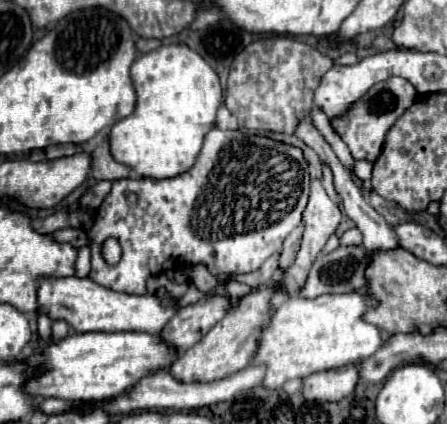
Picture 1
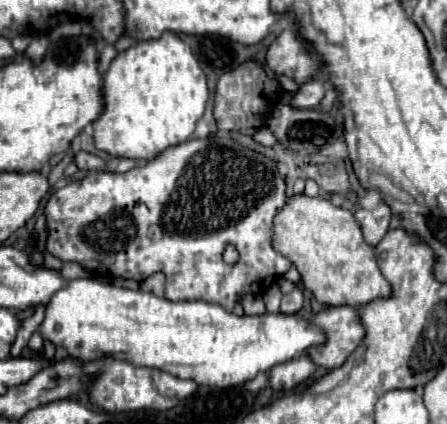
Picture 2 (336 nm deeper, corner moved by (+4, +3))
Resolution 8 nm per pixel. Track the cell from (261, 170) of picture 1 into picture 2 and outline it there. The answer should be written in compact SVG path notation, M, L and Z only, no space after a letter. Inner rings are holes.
M209 136L209 138L191 138L183 144L177 144L173 148L167 148L165 152L161 152L155 160L149 160L141 166L135 166L133 170L125 172L125 174L111 174L111 172L89 172L83 180L73 182L65 188L59 188L51 194L47 206L45 206L45 220L47 220L47 250L57 256L63 262L77 262L81 264L85 270L95 270L97 274L109 276L109 278L129 278L129 280L137 280L143 282L145 278L153 276L155 272L163 272L167 276L167 290L165 296L169 300L205 300L205 302L215 302L221 304L225 310L233 310L239 294L249 292L249 294L263 294L273 282L277 282L291 266L293 262L275 250L273 246L273 220L277 216L277 212L281 212L281 208L285 208L287 204L287 192L285 192L285 178L281 176L281 172L277 170L277 162L255 152L249 150L245 146L241 146L239 142L235 142L233 138L225 138L225 136ZM231 242L235 244L235 248L239 250L239 262L235 266L229 266L223 262L223 248L225 244Z

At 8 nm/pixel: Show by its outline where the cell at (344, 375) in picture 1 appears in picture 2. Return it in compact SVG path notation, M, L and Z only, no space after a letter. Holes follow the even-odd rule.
M303 354L285 364L273 366L269 370L269 386L277 392L289 392L301 382L309 380L313 374L315 374L315 364L307 354Z

